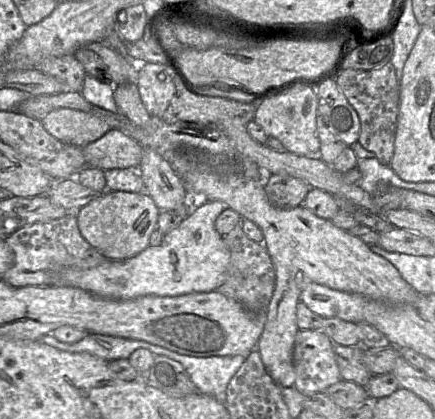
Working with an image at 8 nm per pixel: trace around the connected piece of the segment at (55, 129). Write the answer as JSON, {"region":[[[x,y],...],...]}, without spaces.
{"region":[[[72,108],[49,112],[41,119],[41,124],[58,141],[77,147],[98,140],[111,129],[101,118]]]}

